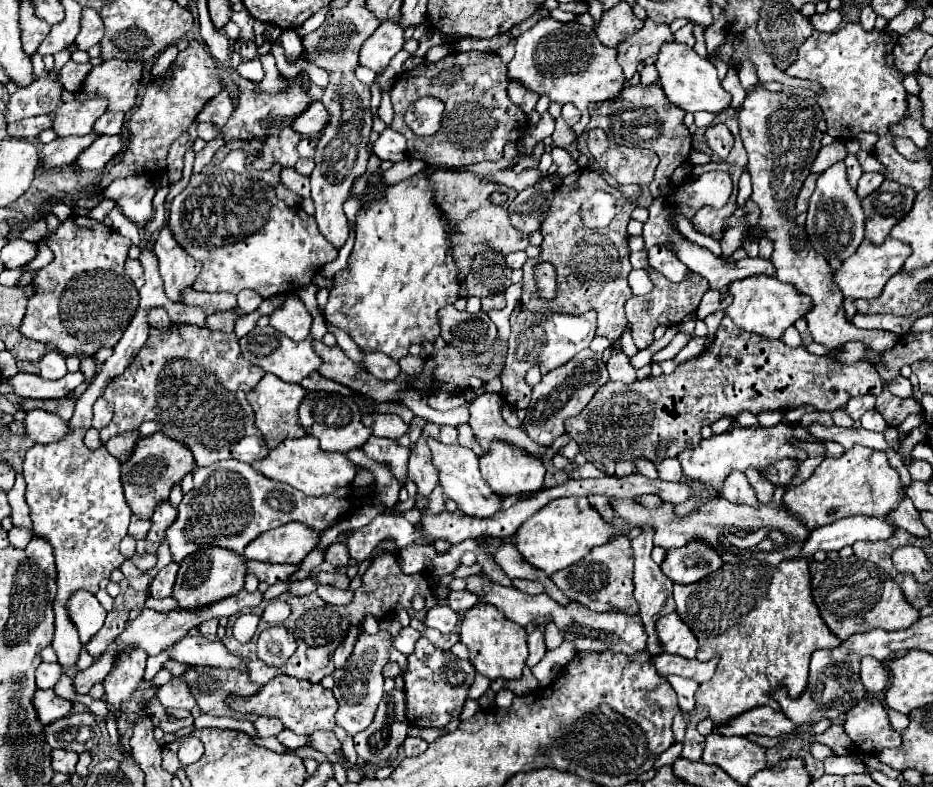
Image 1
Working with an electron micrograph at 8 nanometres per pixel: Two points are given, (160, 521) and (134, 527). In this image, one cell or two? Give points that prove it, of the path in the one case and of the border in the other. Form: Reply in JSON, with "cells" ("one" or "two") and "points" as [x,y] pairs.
{"cells":"two","points":[[146,539],[148,531],[150,530],[152,524],[151,519]]}

